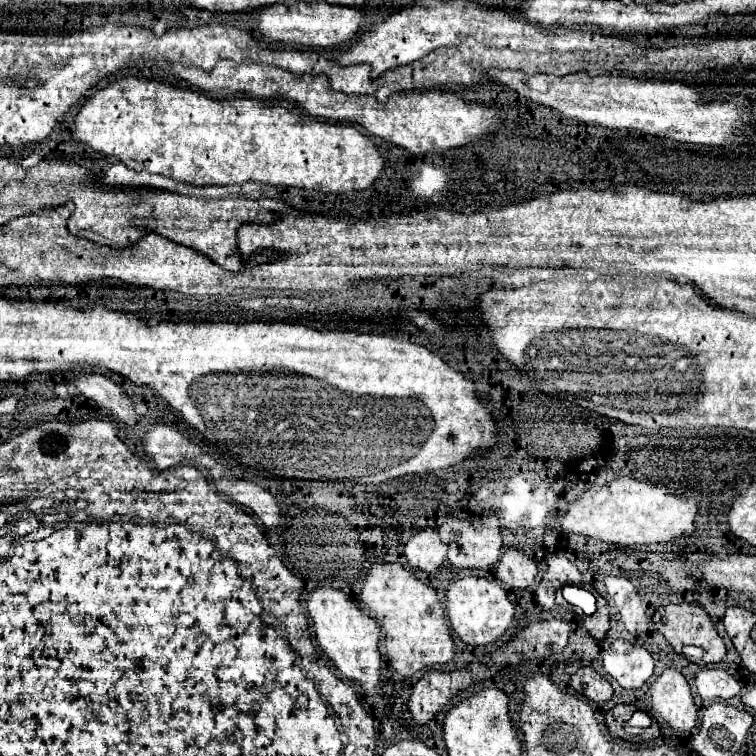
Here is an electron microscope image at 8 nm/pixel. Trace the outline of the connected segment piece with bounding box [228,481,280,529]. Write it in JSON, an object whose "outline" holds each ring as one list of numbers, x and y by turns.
{"outline":[[242,481,242,483,230,483,228,497,234,499,238,505,250,507,256,513,256,517,262,521,262,525,266,525,268,529,278,529,280,509,272,493,264,491,252,481]]}

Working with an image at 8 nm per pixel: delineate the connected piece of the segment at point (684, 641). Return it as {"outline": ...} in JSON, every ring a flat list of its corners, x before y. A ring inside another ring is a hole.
{"outline":[[680,603,680,605,666,605,666,607,660,607,654,611,654,623,658,627,658,631,668,639,668,643,676,649,676,653,682,653,682,647,684,645,696,645,704,651,704,655,696,661,700,665,706,665,706,663,720,663,726,655,726,647,724,647,724,641,722,637,718,635,712,619,708,617,708,613,696,605,696,603]]}

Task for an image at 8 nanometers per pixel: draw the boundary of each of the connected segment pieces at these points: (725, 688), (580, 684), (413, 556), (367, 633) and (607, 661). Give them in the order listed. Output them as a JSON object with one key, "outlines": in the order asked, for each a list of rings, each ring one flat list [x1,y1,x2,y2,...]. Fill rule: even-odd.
{"outlines":[[[702,669,694,679,696,691,706,701,730,701,734,699,742,685,724,669]],[[584,667,578,673,574,673,570,685,574,687,576,693,580,693,586,699,596,701,596,703,608,701,612,697,612,693,614,693,612,685,598,671,594,671,592,667]],[[424,529,424,531,416,533,406,543,404,555,406,555,410,567,420,569,420,571,432,575,444,563,446,549,448,549,448,545,444,545,440,541,438,529]],[[318,587,308,595,308,615,314,623,314,633,320,649,334,661,342,677,360,683,368,695,374,695,380,685,382,667,382,655,378,649,382,631,376,621,364,615,346,593,332,587]],[[618,639,608,647,608,651,604,655,604,669,606,669,608,675,612,675,612,679,620,687,624,687,624,689,640,689,654,675,654,659,650,657,650,653,644,647,636,647,636,645,630,645,624,639]]]}

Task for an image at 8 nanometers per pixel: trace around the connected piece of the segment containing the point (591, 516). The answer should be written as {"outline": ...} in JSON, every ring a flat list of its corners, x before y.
{"outline":[[616,477,608,485,588,487,582,497,570,503,566,513,560,517,560,527,568,535,584,535,606,543,648,545,690,535,694,531,696,513,698,505,690,497,664,493,662,485]]}

